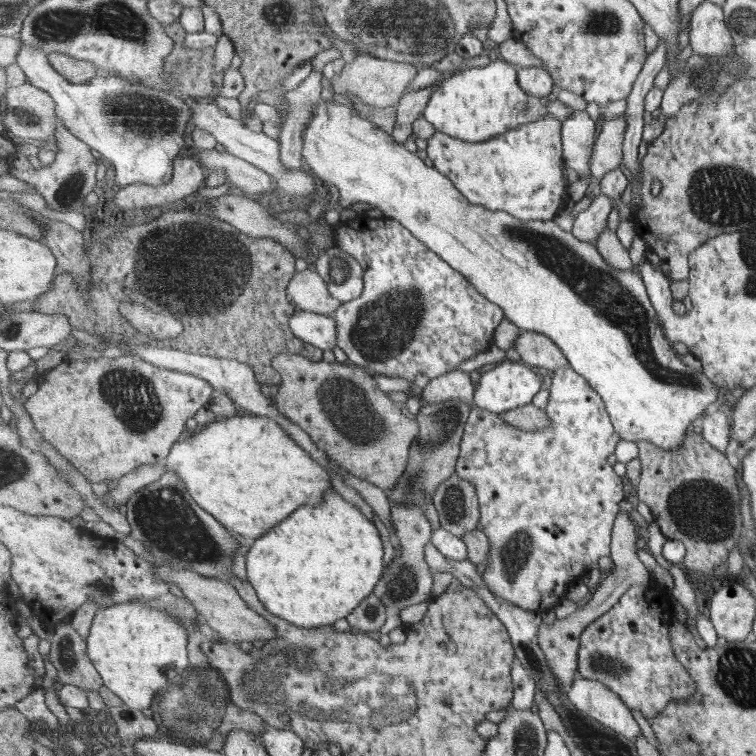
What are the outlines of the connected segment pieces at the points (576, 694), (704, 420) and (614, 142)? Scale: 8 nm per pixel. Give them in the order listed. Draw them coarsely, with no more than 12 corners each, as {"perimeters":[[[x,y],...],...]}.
{"perimeters":[[[578,674],[569,698],[582,714],[636,743],[641,728],[605,683]],[[717,405],[706,409],[698,431],[720,454],[729,444],[729,425]],[[624,113],[601,126],[590,160],[602,179],[624,162]]]}

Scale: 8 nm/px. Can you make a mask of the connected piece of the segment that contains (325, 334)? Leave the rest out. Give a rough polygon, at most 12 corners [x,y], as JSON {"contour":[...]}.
{"contour":[[300,310],[290,329],[309,347],[338,346],[333,316]]}

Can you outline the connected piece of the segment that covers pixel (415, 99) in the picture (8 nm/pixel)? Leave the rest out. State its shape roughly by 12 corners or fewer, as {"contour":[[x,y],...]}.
{"contour":[[441,85],[405,92],[397,104],[393,138],[414,135],[433,91]]}

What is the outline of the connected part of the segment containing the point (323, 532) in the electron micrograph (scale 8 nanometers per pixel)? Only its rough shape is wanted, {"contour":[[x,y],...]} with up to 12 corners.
{"contour":[[333,489],[251,541],[269,612],[346,619],[386,569],[381,536]]}

